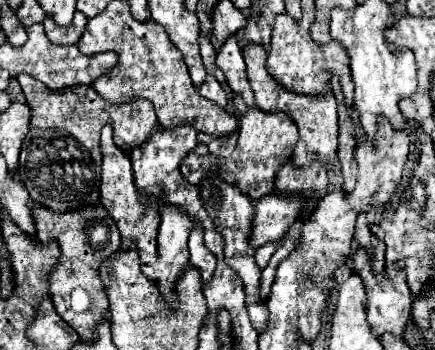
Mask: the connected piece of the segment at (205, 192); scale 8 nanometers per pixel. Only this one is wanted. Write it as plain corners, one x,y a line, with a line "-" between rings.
208,175
202,177
200,181
200,199
204,209
208,211
208,217
214,221
216,231
222,235
224,239
224,261
236,271
236,275
242,279
244,285
244,293
246,293
246,309
252,321
252,327
258,333
264,333
266,329
266,321
268,321
268,307
264,301
260,301
260,275
262,269
256,265
254,253
256,247
252,247
250,237
252,237
252,219
254,219
254,203
252,199
242,193
236,185
226,183
222,177
218,175

